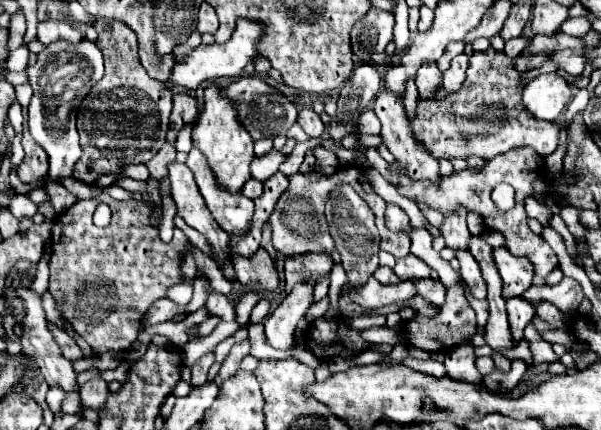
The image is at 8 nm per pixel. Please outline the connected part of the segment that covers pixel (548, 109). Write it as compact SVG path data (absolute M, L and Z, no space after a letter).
M540 74L524 88L524 106L544 120L558 120L572 100L570 84L558 74Z

